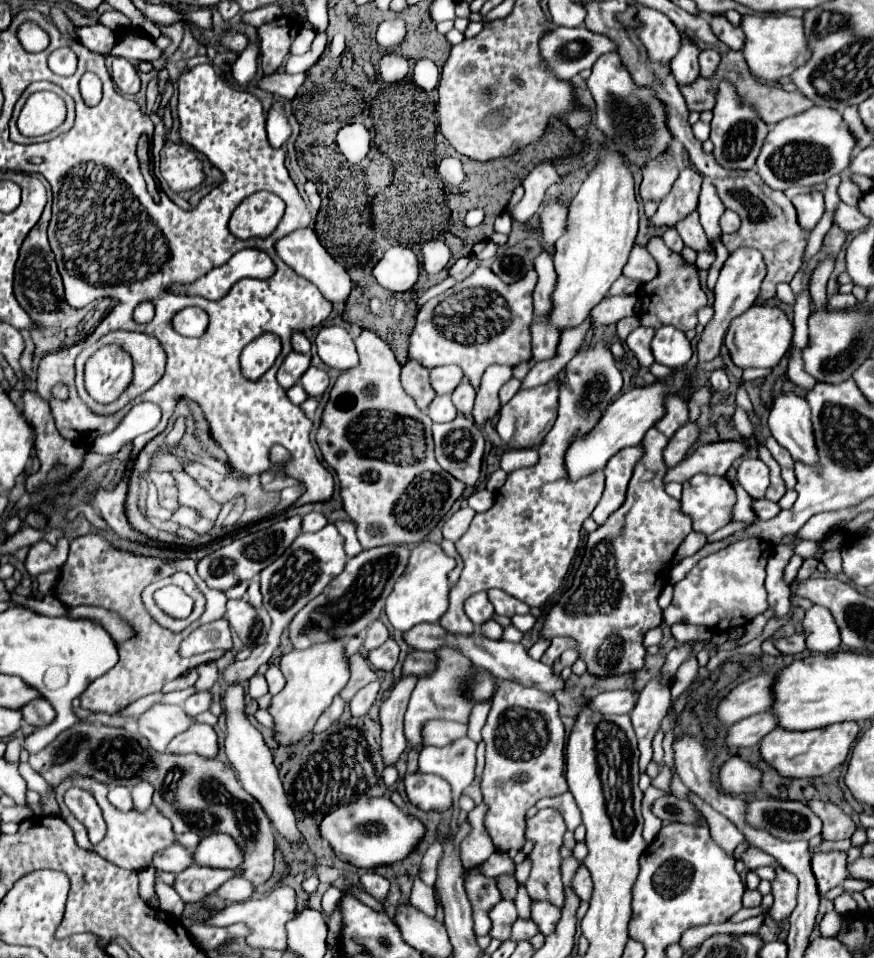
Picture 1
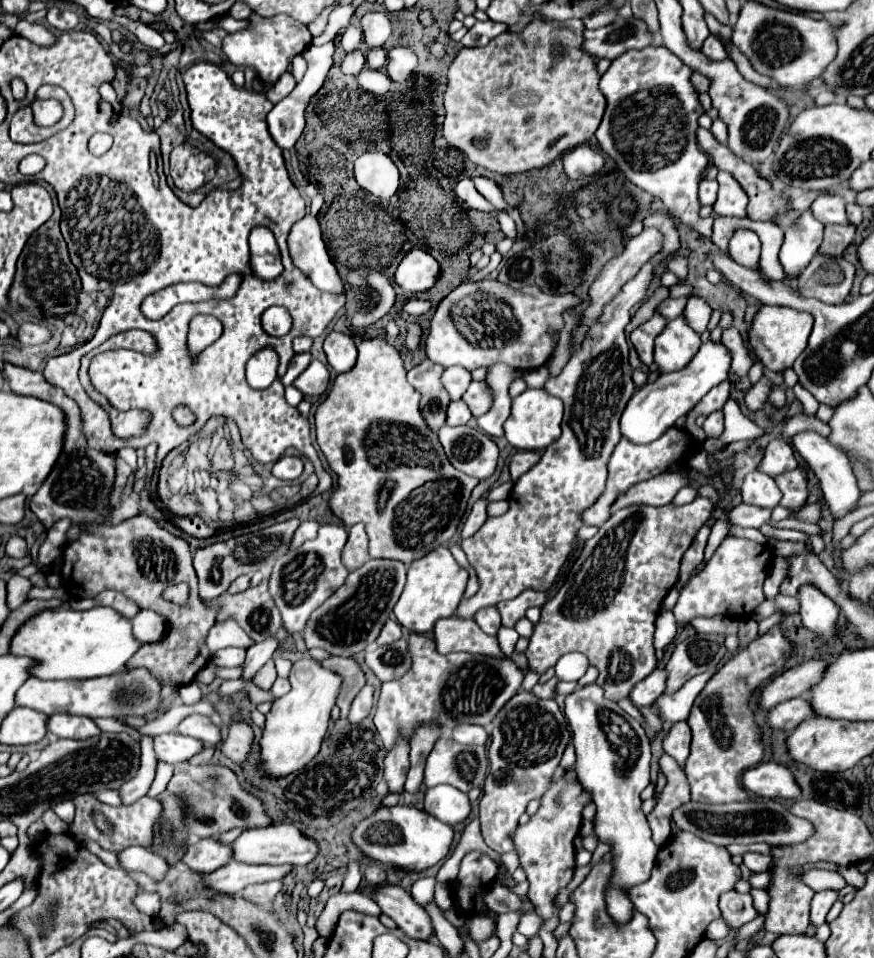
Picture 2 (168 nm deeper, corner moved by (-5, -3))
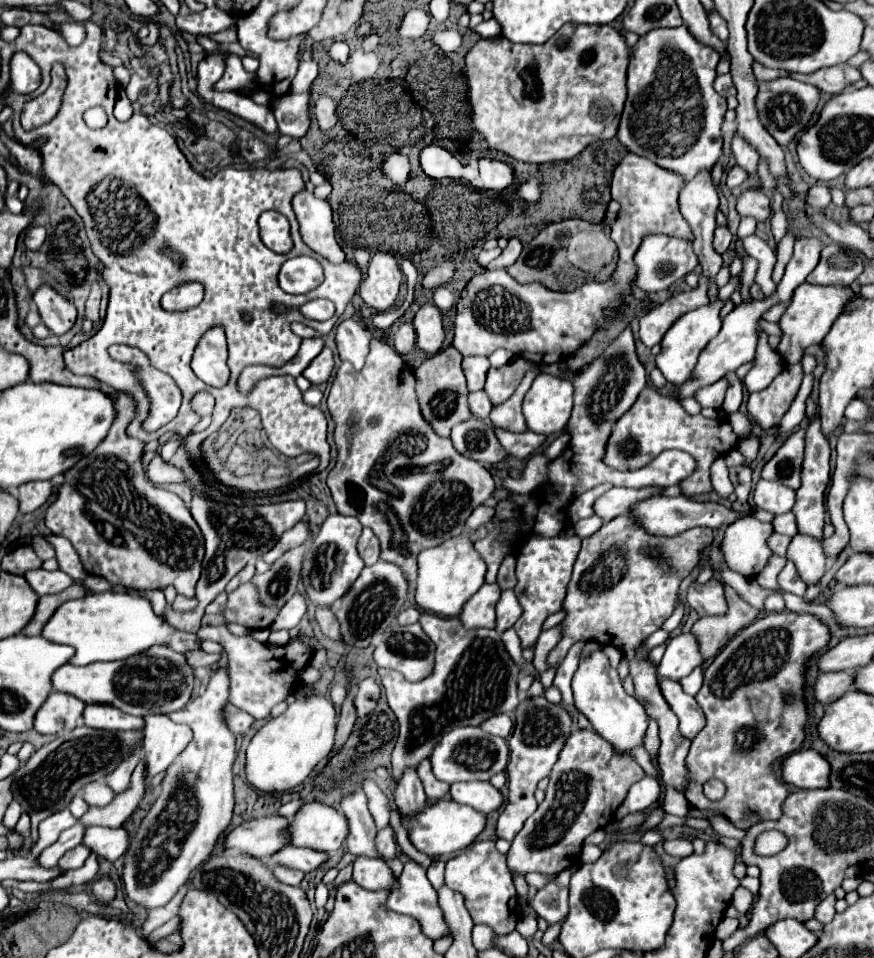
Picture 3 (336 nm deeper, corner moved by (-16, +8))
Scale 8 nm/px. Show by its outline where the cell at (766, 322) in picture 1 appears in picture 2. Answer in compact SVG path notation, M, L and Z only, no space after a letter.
M763 305L761 311L753 319L753 327L749 331L749 343L755 355L763 361L765 369L769 371L783 371L789 369L795 359L807 347L807 339L813 329L813 317L805 311L795 311L789 307L771 307Z

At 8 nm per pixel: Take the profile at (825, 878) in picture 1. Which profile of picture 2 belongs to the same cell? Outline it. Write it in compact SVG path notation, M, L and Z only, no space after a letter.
M821 891L815 893L813 901L811 901L811 925L819 927L825 923L825 915L829 913L831 905L837 899L837 891Z

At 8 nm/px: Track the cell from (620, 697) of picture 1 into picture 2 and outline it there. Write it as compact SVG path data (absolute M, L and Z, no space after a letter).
M657 667L649 677L645 677L641 683L635 685L635 689L631 691L629 699L635 703L635 707L651 705L659 695L663 695L665 679L667 679L665 667Z

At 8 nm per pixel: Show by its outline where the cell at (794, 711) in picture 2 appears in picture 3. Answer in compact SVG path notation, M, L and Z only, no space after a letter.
M830 672L820 674L814 682L814 700L820 704L830 704L852 690L852 676L846 672Z

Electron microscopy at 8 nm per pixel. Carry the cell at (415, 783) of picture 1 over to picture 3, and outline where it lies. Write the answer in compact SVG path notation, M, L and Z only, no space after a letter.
M454 782L450 786L450 796L484 814L494 812L502 804L502 794L490 782Z

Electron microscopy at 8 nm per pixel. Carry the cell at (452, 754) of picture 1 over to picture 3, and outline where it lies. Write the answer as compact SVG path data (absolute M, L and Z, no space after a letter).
M466 726L466 728L454 728L442 736L442 740L436 744L430 762L434 776L438 780L444 780L448 784L454 782L468 782L468 780L490 780L494 774L502 772L508 764L508 744L500 736L492 736L482 732L478 726Z

